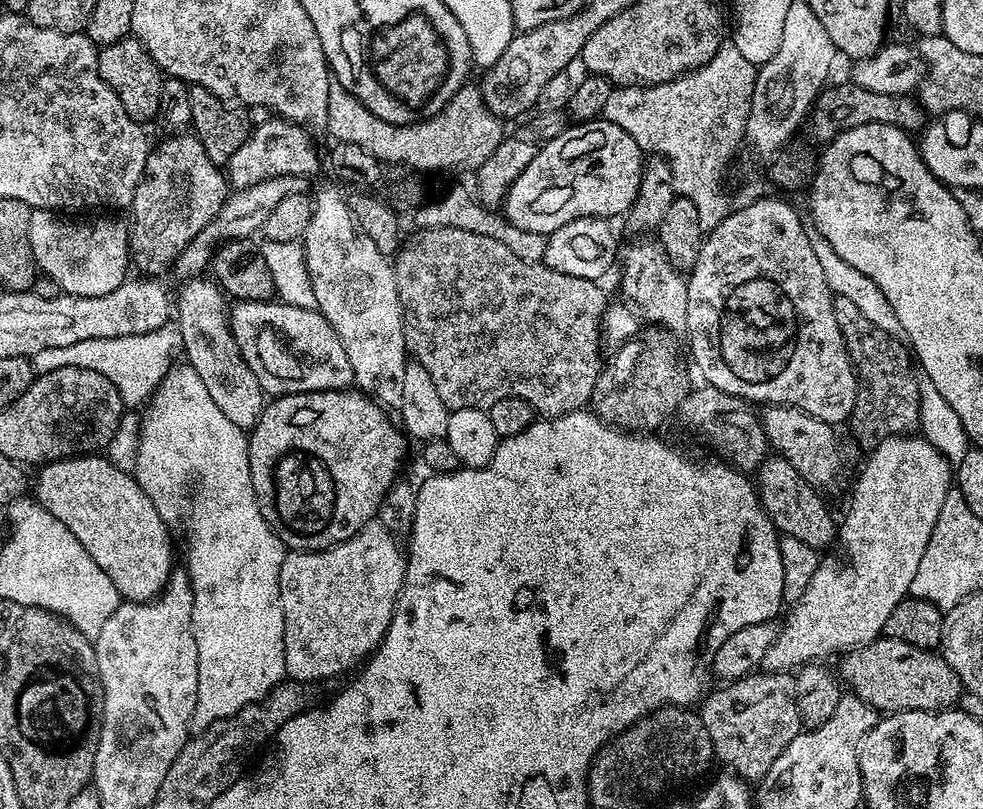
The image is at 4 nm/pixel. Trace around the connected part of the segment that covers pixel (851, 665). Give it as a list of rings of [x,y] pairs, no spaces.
[[[881,638],[845,651],[839,660],[839,679],[847,687],[849,684],[852,687],[849,689],[877,713],[910,710],[943,712],[959,705],[962,695],[960,679],[939,651],[910,646],[910,642]]]

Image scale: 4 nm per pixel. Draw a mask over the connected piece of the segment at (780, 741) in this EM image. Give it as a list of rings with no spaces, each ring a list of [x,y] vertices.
[[[766,672],[749,674],[740,680],[725,683],[724,688],[717,692],[709,691],[705,695],[698,711],[706,730],[712,739],[712,751],[715,759],[724,764],[729,764],[731,771],[741,780],[759,782],[764,775],[774,766],[774,758],[790,746],[790,742],[802,731],[802,721],[798,714],[796,695],[794,694],[794,679],[787,672]]]

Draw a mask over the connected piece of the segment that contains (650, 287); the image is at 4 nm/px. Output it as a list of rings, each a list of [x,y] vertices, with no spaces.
[[[636,238],[633,240],[636,240],[633,244],[628,244],[625,248],[623,245],[622,255],[618,260],[620,288],[625,296],[623,299],[635,305],[639,315],[645,321],[649,320],[647,322],[649,325],[669,334],[683,333],[686,329],[687,279],[682,275],[681,269],[675,268],[670,258],[666,258],[666,250],[662,250],[659,239]]]

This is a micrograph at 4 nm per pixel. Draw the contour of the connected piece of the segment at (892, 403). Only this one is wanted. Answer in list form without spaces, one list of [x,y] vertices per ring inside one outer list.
[[[838,296],[833,299],[832,318],[838,322],[840,336],[846,342],[848,357],[852,360],[852,371],[856,374],[856,397],[852,415],[848,417],[846,424],[847,427],[852,427],[857,442],[865,444],[865,449],[871,450],[887,436],[911,433],[920,422],[920,391],[913,353],[897,337],[886,334],[886,330],[878,330],[878,326],[874,326],[874,322],[870,322],[870,318],[866,318],[866,314],[862,314],[862,310],[858,310],[858,306],[854,306],[854,302],[849,302],[847,298]]]

